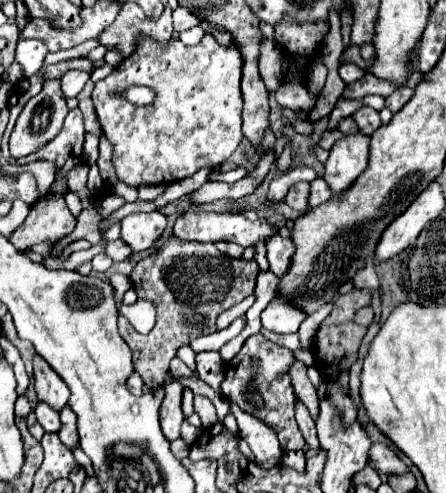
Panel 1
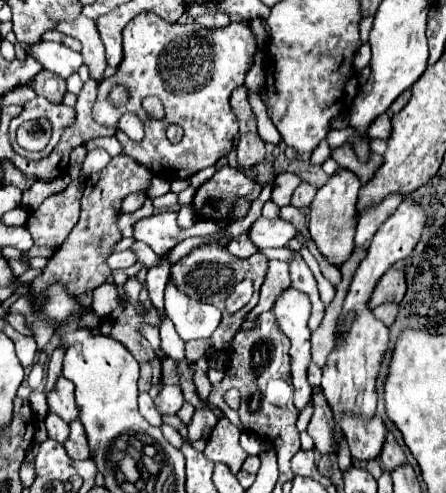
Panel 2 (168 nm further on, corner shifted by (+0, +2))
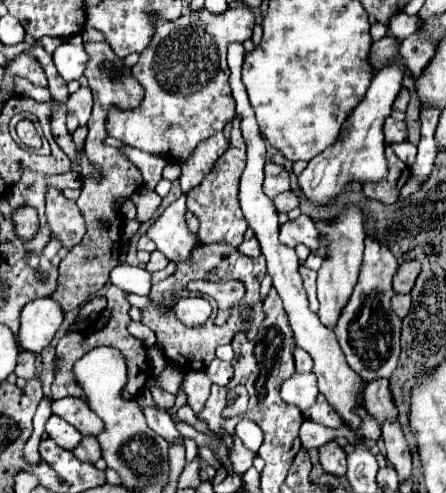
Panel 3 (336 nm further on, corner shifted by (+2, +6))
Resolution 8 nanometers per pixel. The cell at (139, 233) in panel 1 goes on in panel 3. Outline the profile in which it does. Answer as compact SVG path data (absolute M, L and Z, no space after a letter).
M184 196L172 202L164 214L150 226L148 236L156 242L158 250L170 260L170 262L188 262L192 256L192 250L200 246L198 236L194 236L184 220L186 204Z

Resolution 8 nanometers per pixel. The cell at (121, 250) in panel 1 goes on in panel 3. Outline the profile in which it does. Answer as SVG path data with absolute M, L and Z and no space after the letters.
M156 250L156 252L152 252L152 254L150 254L150 262L148 262L148 266L146 266L146 268L148 268L150 272L158 272L158 270L166 268L166 266L168 266L168 262L170 262L170 260L168 260L162 252L158 252L158 250Z

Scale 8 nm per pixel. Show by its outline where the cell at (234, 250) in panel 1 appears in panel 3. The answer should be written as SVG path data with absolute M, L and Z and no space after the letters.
M248 230L246 236L244 236L244 242L238 246L238 250L246 256L260 256L260 246L258 246L258 240L254 238L254 232Z

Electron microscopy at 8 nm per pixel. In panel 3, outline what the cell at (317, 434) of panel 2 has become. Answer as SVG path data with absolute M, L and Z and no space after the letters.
M328 442L320 448L320 464L324 472L332 476L344 476L346 474L346 454L336 442Z

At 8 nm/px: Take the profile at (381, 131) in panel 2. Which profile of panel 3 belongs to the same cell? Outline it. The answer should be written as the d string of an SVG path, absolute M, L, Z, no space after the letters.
M392 116L386 118L384 134L386 134L386 144L398 144L398 142L404 142L404 140L408 138L406 122L398 122L398 120L394 120Z

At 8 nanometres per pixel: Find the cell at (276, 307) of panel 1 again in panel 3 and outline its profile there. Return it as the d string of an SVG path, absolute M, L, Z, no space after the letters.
M296 348L294 350L294 360L296 360L296 372L310 372L312 370L312 358L306 350Z

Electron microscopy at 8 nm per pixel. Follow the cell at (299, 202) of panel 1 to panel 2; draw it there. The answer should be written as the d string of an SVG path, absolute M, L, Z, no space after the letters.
M290 172L278 174L274 190L272 190L272 202L276 202L278 206L288 206L296 186L300 186L300 184L302 184L302 180L296 174L290 174Z

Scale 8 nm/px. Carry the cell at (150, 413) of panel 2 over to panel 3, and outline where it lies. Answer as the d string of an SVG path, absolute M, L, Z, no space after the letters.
M144 408L144 416L146 416L146 422L148 426L160 434L162 438L166 438L166 442L172 446L176 442L182 442L182 436L180 432L176 430L176 424L172 420L172 416L168 416L166 412L158 410L158 408Z

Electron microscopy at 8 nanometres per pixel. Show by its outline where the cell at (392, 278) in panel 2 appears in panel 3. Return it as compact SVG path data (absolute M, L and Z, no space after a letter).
M414 260L412 262L404 262L400 266L400 270L398 270L398 274L394 276L394 290L398 294L408 294L412 290L414 282L416 282L420 270L422 270L422 266L418 266L418 262L414 262Z

